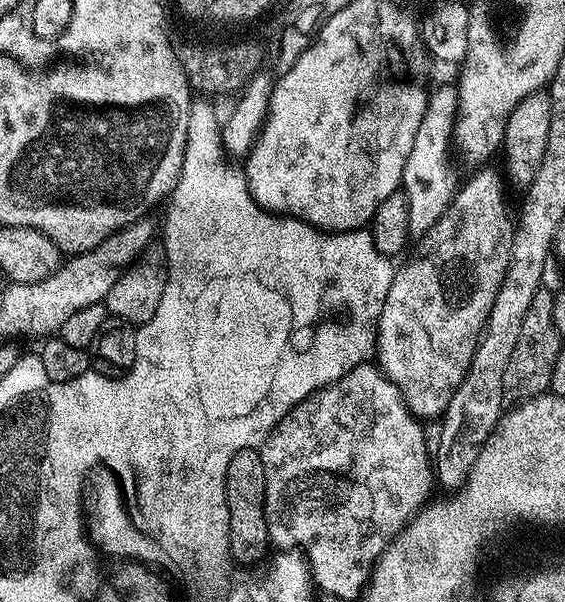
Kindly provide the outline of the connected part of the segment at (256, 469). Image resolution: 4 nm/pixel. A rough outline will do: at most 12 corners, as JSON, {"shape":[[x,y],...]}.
{"shape":[[236,451],[225,471],[231,560],[266,559],[261,452]]}

